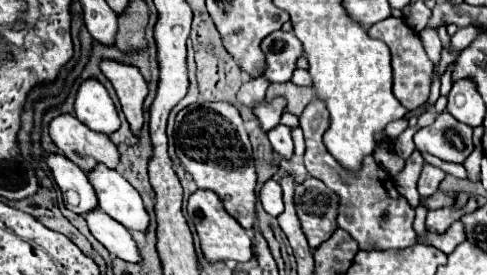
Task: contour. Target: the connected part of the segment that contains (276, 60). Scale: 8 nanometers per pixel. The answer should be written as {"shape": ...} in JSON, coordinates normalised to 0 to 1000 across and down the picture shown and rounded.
{"shape":[[[567,109],[563,124],[550,124],[534,160],[542,204],[546,204],[546,247],[538,262],[542,284],[554,298],[587,298],[595,291],[608,211],[620,196],[620,160],[600,116]]]}

